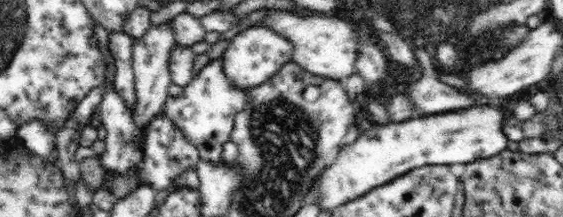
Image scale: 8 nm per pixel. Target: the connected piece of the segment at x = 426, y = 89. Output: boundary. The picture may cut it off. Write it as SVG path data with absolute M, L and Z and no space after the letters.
M414 42L412 48L424 71L422 78L411 84L403 94L408 95L418 109L427 115L435 115L478 107L474 97L439 80L431 56L420 42Z

